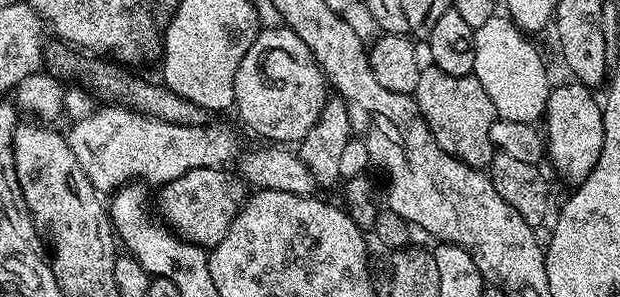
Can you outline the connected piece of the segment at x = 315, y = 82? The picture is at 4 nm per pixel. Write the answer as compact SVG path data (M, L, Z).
M267 27L264 28L255 37L253 47L249 47L249 51L245 51L245 59L241 59L241 67L237 67L237 75L235 76L235 104L234 112L239 112L239 117L256 133L262 140L267 143L298 143L303 140L303 136L309 131L309 127L313 127L317 123L317 119L321 115L323 105L329 96L329 86L323 76L323 70L316 63L314 55L309 51L309 47L305 43L301 43L301 39L292 29L286 27Z

